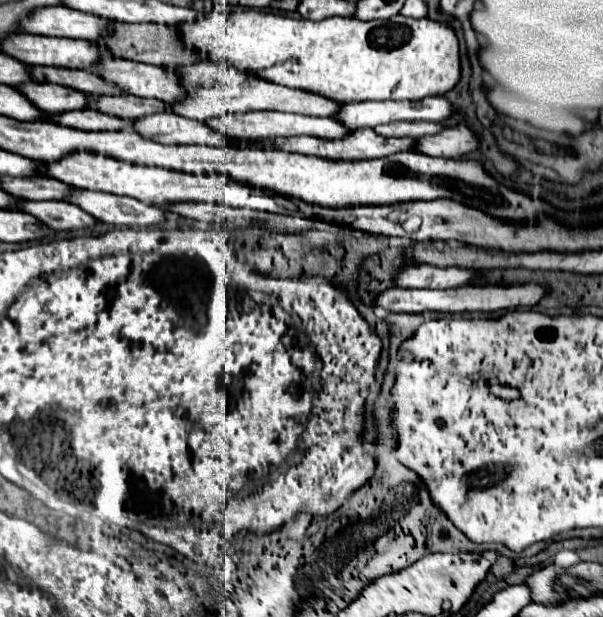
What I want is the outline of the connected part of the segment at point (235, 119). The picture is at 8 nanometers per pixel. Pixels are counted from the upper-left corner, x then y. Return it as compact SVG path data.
M249 111L249 113L227 113L215 119L207 121L209 127L215 131L239 137L239 139L259 139L259 137L295 137L295 135L309 135L309 137L321 137L321 139L337 139L341 135L349 135L349 127L345 127L339 119L333 117L305 117L297 113L281 113L281 111Z

